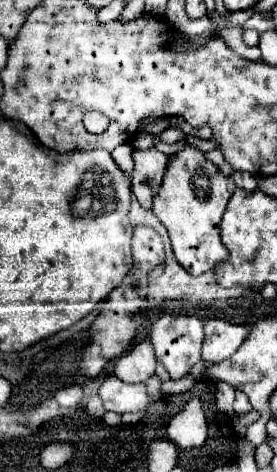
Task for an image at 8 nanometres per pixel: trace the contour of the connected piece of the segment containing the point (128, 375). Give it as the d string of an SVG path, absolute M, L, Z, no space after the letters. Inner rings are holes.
M144 338L138 344L132 346L126 354L122 354L114 364L114 376L118 376L122 382L138 384L146 382L156 370L156 358L152 344Z

